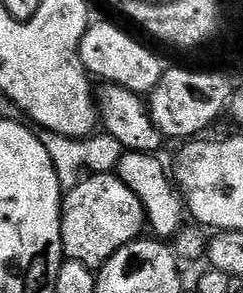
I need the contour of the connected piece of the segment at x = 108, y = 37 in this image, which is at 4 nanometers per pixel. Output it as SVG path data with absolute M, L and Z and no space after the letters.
M94 20L81 40L81 62L90 78L106 85L118 85L132 93L148 95L159 83L166 66L144 45L129 33L124 33L109 21Z

